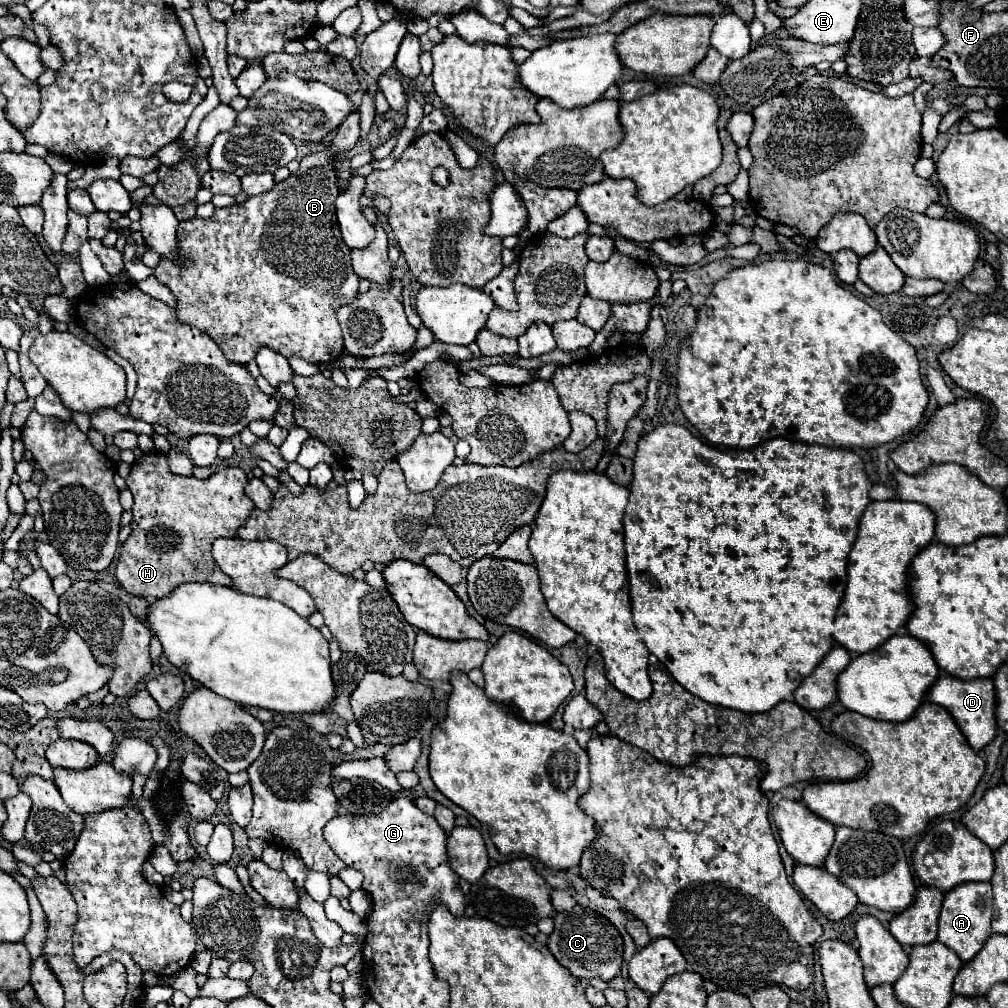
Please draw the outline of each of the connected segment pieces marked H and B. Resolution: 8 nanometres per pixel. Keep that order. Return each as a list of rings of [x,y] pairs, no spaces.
[[[147,453],[139,463],[133,465],[129,477],[125,479],[129,491],[135,497],[133,505],[133,533],[121,545],[121,555],[117,561],[115,577],[121,587],[137,597],[145,599],[161,599],[177,585],[187,581],[199,583],[217,583],[217,585],[231,585],[231,579],[215,565],[211,557],[211,543],[219,537],[235,537],[237,529],[247,521],[249,513],[253,511],[253,501],[245,495],[247,475],[239,467],[225,467],[217,469],[215,475],[207,479],[195,477],[181,477],[173,475],[165,463],[165,455],[161,453]]]
[[[355,109],[343,123],[341,127],[337,129],[337,135],[331,143],[331,147],[325,151],[325,153],[315,153],[315,155],[307,155],[301,159],[301,167],[297,173],[291,173],[285,181],[277,183],[275,189],[263,193],[263,195],[257,195],[257,197],[249,197],[245,203],[241,205],[231,205],[231,207],[223,207],[223,209],[215,209],[215,213],[209,217],[209,219],[189,219],[189,221],[181,221],[179,227],[177,227],[177,237],[179,237],[179,249],[185,253],[185,257],[189,257],[189,263],[185,265],[175,265],[171,261],[165,261],[161,259],[159,265],[155,267],[155,277],[167,285],[173,295],[177,297],[177,317],[181,323],[189,323],[189,325],[197,325],[201,331],[205,331],[207,335],[211,335],[211,339],[221,347],[221,351],[225,353],[227,359],[235,361],[235,363],[241,363],[241,365],[247,365],[255,353],[261,349],[261,347],[269,347],[285,357],[299,357],[299,359],[305,359],[309,363],[331,363],[331,361],[337,361],[343,353],[343,335],[341,335],[341,327],[337,323],[337,309],[343,307],[343,305],[349,305],[349,301],[353,301],[359,293],[359,279],[351,267],[351,249],[345,245],[345,241],[341,239],[341,231],[339,231],[339,223],[337,223],[337,217],[335,217],[335,199],[339,195],[339,181],[337,181],[337,175],[333,171],[333,155],[337,153],[345,153],[349,151],[357,139],[359,139],[359,123],[361,123],[361,117],[359,117],[359,109]]]

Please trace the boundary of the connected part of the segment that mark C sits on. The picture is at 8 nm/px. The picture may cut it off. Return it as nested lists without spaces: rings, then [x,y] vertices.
[[[575,905],[571,911],[555,913],[553,921],[555,921],[555,929],[547,939],[547,947],[553,953],[553,957],[565,969],[569,969],[573,977],[587,979],[587,981],[599,977],[603,981],[611,981],[621,971],[623,939],[627,937],[625,927],[623,927],[623,937],[621,937],[619,931],[603,915],[599,915],[593,909],[585,909],[581,905]]]

